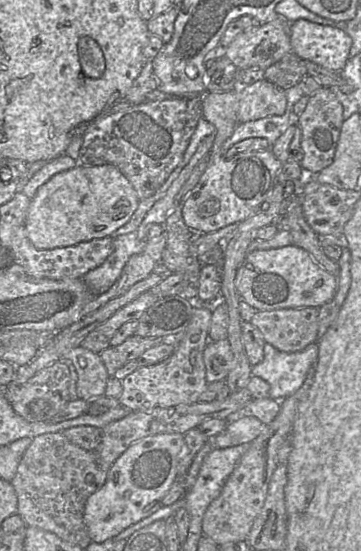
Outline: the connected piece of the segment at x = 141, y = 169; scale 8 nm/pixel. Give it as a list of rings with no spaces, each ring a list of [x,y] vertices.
[[[203,95],[145,101],[91,124],[83,135],[78,164],[114,165],[130,181],[139,200],[153,196],[179,165],[202,117]]]

